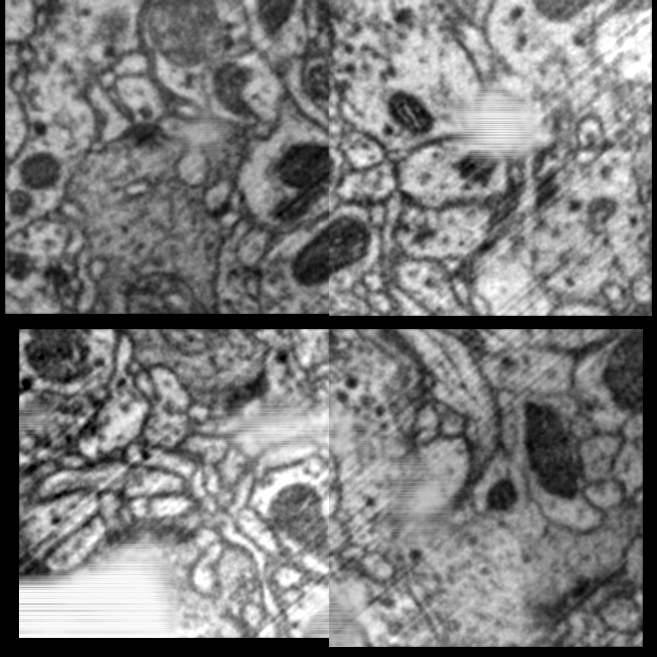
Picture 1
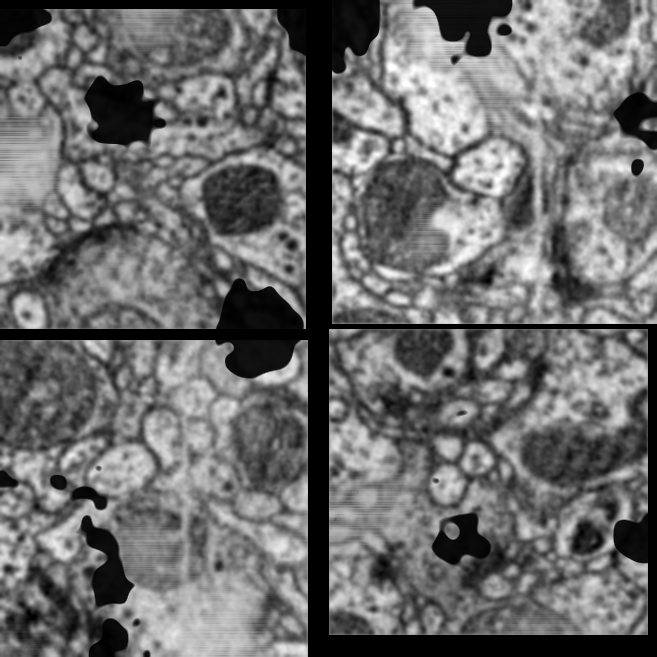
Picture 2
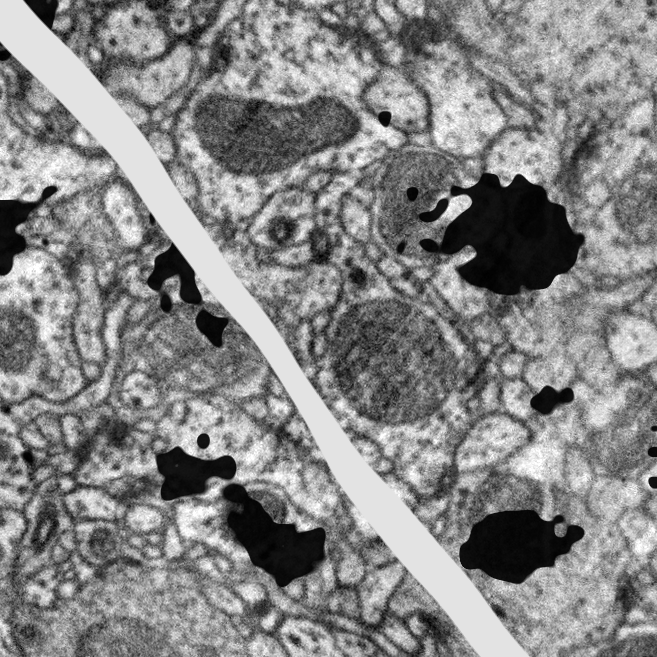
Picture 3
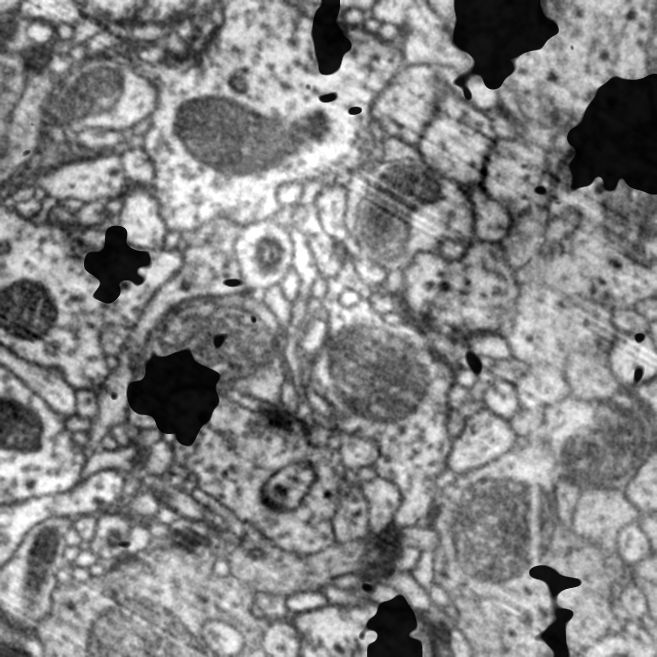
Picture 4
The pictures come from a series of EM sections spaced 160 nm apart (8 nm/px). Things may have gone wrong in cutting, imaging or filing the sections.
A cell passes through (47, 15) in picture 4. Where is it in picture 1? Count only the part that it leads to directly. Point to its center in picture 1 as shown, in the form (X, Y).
(10, 16)

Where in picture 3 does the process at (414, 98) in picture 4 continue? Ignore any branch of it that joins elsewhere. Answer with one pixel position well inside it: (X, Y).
(394, 98)

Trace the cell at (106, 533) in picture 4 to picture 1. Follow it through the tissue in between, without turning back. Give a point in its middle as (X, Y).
(120, 419)

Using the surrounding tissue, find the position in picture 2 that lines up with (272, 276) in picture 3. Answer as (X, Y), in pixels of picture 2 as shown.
(579, 592)

